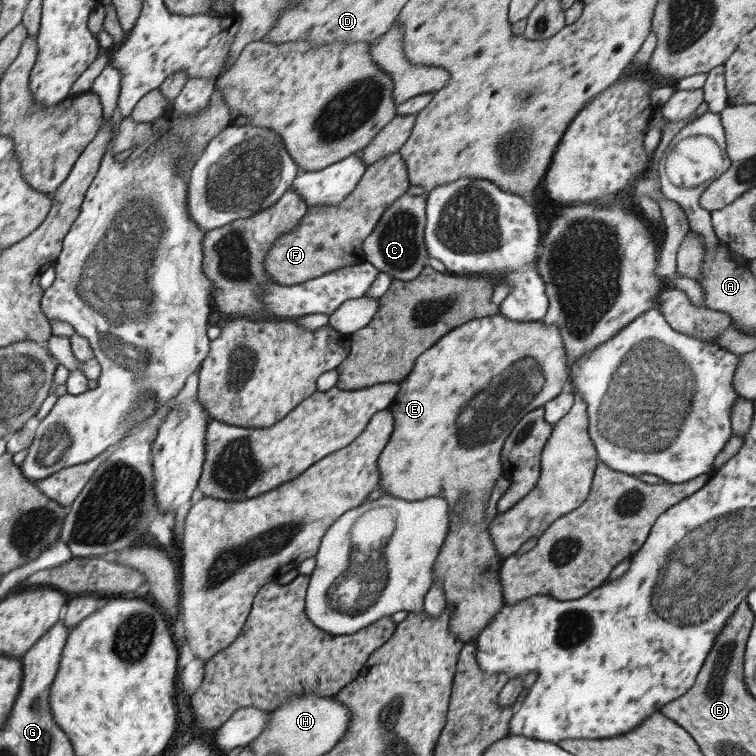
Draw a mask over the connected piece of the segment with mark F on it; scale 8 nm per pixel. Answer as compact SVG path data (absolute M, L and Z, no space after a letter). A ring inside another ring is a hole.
M399 153L390 154L380 161L374 162L374 165L367 168L358 185L350 192L350 195L342 199L340 203L307 207L307 212L303 215L301 222L298 222L298 225L292 231L278 237L278 241L274 241L274 245L270 247L270 251L264 257L264 268L266 268L268 276L270 276L269 280L279 286L295 286L334 272L338 268L356 266L366 262L367 258L363 251L365 238L373 232L390 203L405 194L409 186L407 167Z

